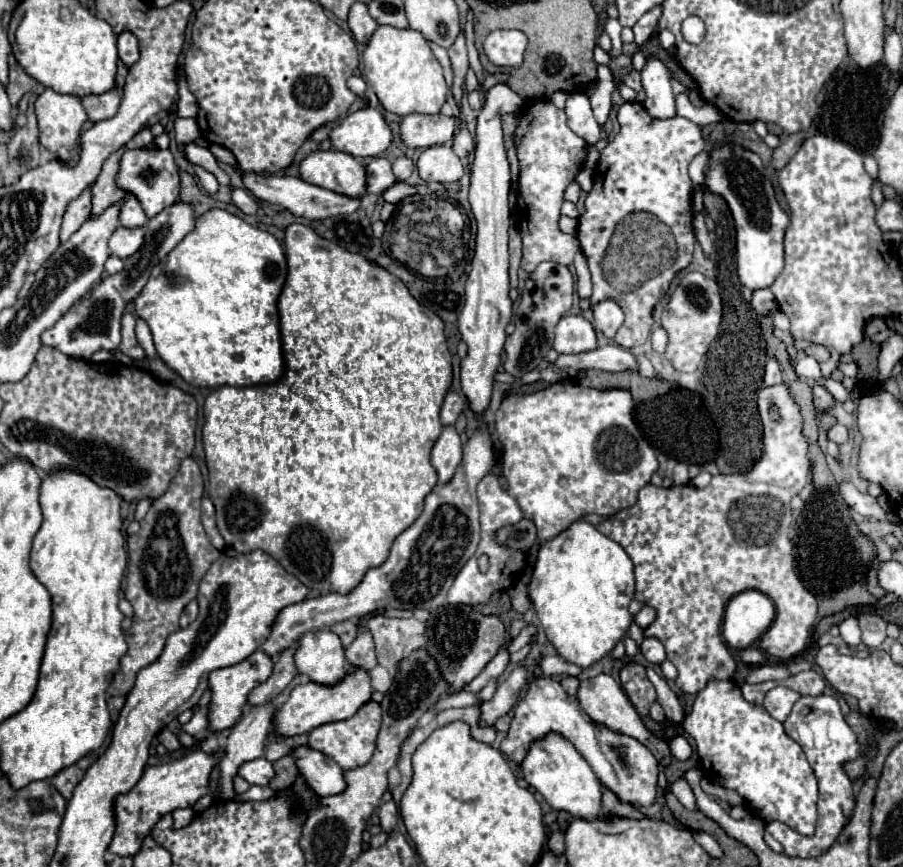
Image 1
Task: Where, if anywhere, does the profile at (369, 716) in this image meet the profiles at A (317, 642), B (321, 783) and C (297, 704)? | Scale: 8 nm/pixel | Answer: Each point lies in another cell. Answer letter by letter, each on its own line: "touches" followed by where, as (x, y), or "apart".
A: apart
B: touches (327, 755)
C: touches (340, 720)

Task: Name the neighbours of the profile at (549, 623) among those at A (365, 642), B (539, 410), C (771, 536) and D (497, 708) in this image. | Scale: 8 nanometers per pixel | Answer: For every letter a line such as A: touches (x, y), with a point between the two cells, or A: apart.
A: apart
B: touches (561, 530)
C: touches (626, 554)
D: apart

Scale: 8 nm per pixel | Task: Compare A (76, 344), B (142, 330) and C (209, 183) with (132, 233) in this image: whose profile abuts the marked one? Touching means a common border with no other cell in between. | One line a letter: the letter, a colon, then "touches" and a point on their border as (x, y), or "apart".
A: touches (140, 247)
B: apart
C: apart

